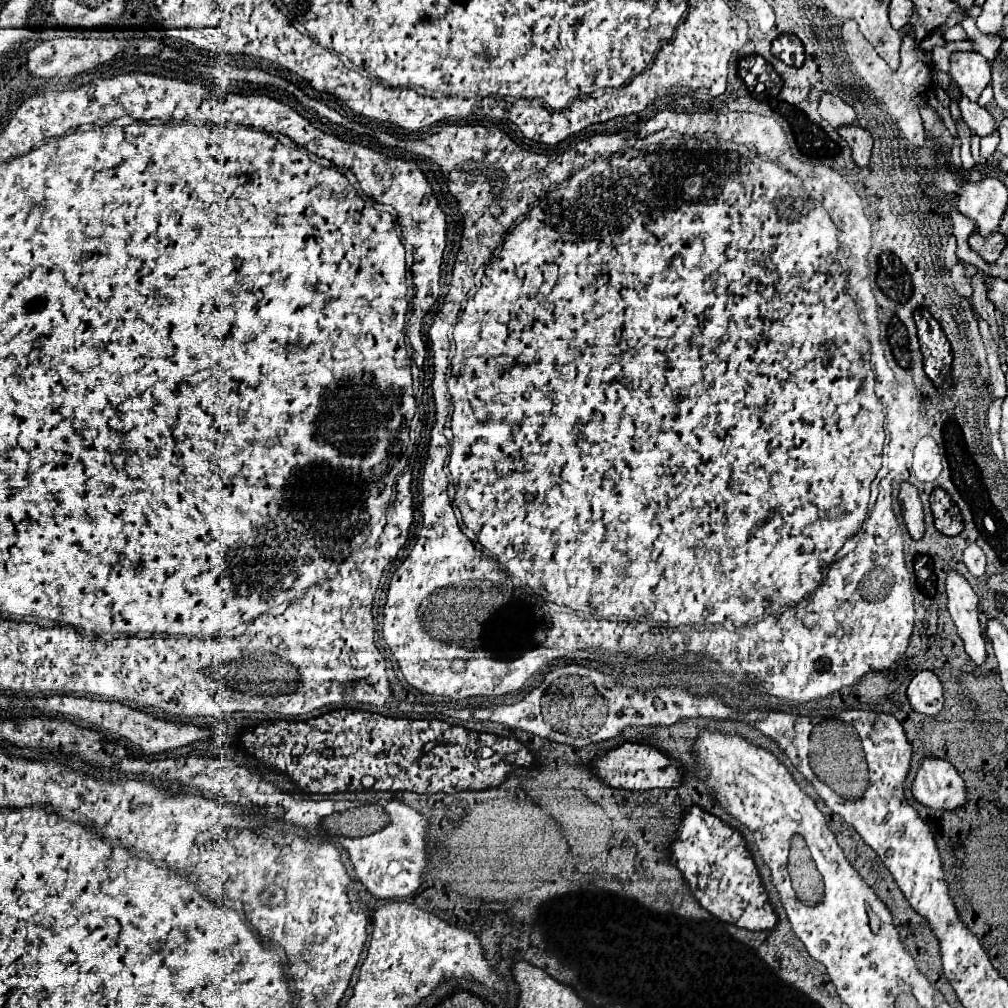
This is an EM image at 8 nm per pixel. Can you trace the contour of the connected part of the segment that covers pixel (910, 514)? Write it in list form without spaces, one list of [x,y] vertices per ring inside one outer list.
[[[903,481],[901,489],[899,489],[899,501],[901,501],[903,519],[905,519],[905,525],[911,533],[911,537],[921,539],[923,533],[925,533],[925,527],[923,527],[923,507],[921,507],[921,501],[919,501],[917,487]]]

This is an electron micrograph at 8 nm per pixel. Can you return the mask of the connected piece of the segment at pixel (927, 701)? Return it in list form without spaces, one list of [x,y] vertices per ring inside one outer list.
[[[933,671],[917,673],[909,683],[907,697],[917,713],[935,717],[943,707],[943,687],[939,677]]]

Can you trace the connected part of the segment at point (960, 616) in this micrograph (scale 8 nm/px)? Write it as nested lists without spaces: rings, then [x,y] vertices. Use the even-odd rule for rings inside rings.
[[[949,569],[947,571],[947,607],[951,613],[951,619],[957,627],[959,637],[965,641],[965,651],[971,657],[971,661],[981,667],[985,663],[985,639],[981,633],[981,623],[977,617],[977,605],[979,599],[975,591],[971,589],[969,581],[957,571]]]

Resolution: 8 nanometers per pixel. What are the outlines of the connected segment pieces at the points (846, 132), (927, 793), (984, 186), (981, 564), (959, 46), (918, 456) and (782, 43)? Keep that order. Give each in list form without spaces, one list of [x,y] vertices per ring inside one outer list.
[[[843,125],[837,127],[837,133],[847,141],[847,145],[853,151],[853,159],[859,167],[865,167],[869,163],[871,157],[871,147],[873,147],[873,139],[871,135],[861,129],[859,125]]]
[[[925,757],[911,785],[913,797],[933,809],[957,809],[965,803],[963,779],[941,757]]]
[[[937,153],[937,165],[941,167],[939,173],[935,175],[935,185],[945,191],[945,193],[955,193],[959,203],[957,203],[957,209],[971,217],[975,223],[977,223],[977,231],[983,235],[983,237],[989,237],[993,231],[999,229],[999,221],[1007,209],[1007,189],[1005,185],[999,181],[999,179],[983,179],[983,181],[977,181],[977,183],[969,183],[969,181],[961,181],[957,179],[953,173],[949,173],[945,169],[947,161],[941,153]]]
[[[969,545],[963,553],[963,563],[967,565],[969,573],[981,577],[985,573],[985,553],[979,545]]]
[[[953,41],[953,43],[945,43],[941,47],[933,49],[933,81],[935,85],[947,89],[951,85],[951,77],[949,77],[949,57],[953,51],[975,51],[975,47],[969,41]]]
[[[921,437],[913,455],[913,471],[919,481],[933,481],[941,473],[941,455],[933,437]]]
[[[783,33],[779,35],[775,41],[773,41],[773,47],[771,47],[773,55],[779,57],[783,63],[787,65],[795,65],[799,67],[803,63],[803,45],[801,45],[801,39],[795,37],[793,33]]]

